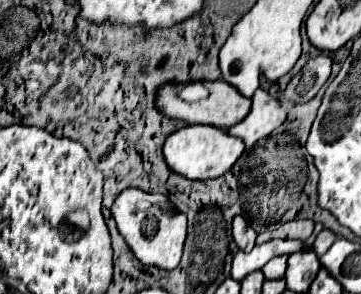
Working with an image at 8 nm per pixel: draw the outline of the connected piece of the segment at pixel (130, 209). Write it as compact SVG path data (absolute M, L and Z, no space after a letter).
M129 187L121 191L111 207L111 213L117 221L119 233L131 247L137 259L141 259L147 265L157 265L161 269L175 269L181 261L183 253L183 243L187 237L187 217L181 215L179 211L167 213L161 207L163 199L153 199L151 193L145 193L141 189Z

